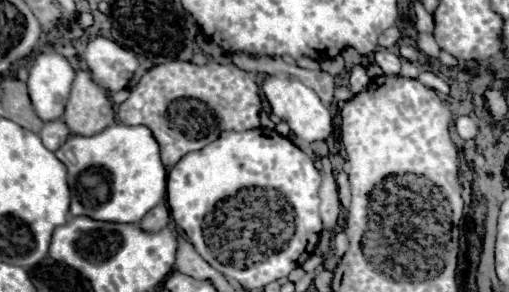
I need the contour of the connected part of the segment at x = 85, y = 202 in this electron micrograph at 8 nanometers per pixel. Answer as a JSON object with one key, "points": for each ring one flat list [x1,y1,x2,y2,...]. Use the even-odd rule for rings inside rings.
{"points":[[114,122,94,136,70,134,56,150,56,158,68,168,72,216,92,216,94,220,108,222,140,222,166,194,166,168,160,160,160,146,146,126]]}

